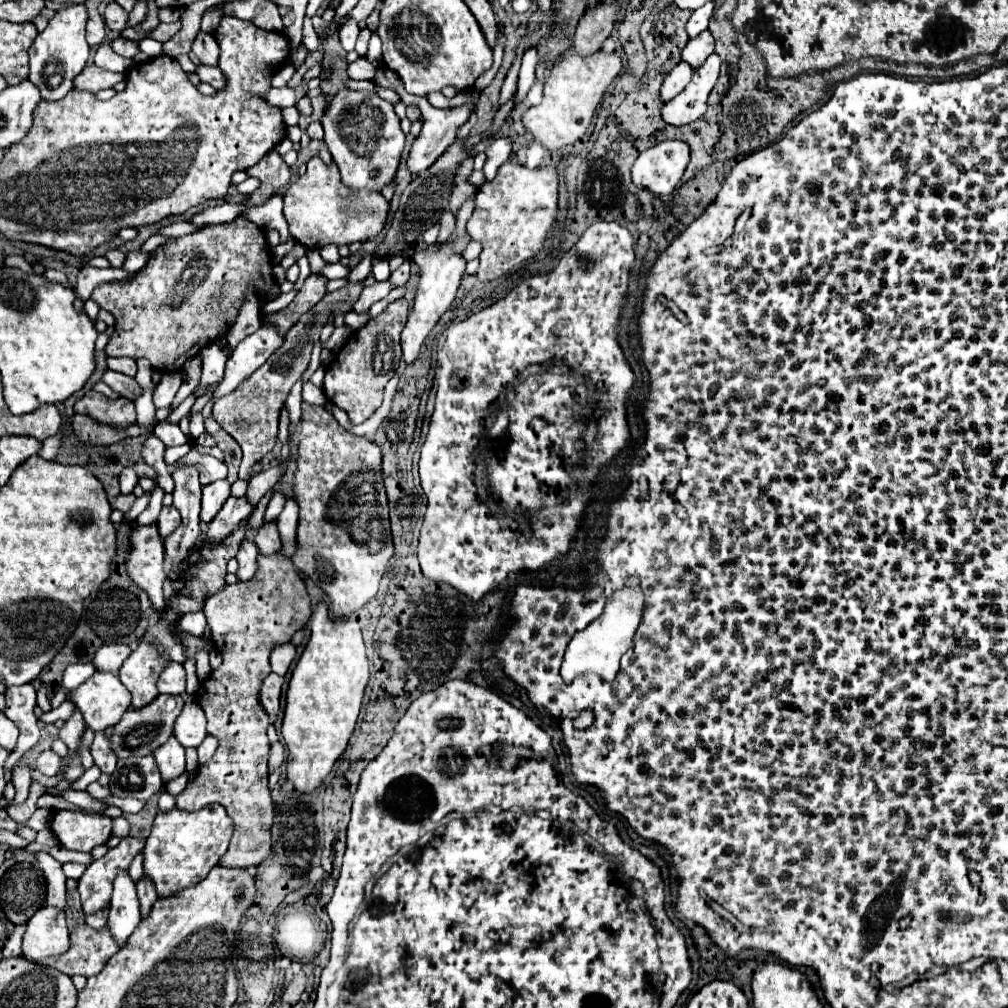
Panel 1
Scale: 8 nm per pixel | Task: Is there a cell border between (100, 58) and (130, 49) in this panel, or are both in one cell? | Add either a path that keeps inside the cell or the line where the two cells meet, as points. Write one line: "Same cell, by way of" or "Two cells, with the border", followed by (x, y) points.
Two cells, with the border (109, 40), (110, 46), (112, 46), (116, 54), (119, 54), (120, 56), (123, 56), (127, 59), (134, 59)

